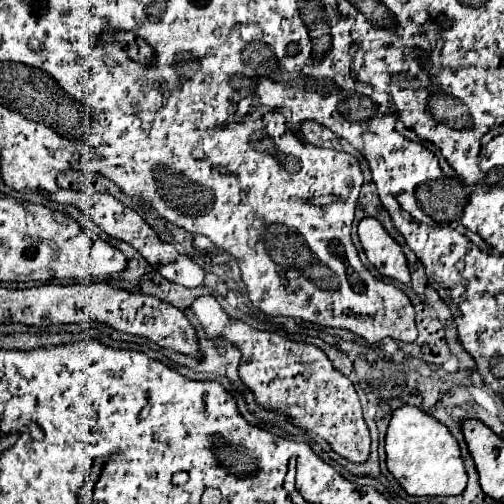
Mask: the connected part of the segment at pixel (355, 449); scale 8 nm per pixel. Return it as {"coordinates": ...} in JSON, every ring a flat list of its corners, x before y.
{"coordinates":[[215,297,195,299,191,311,197,315,209,337,221,335,239,347,239,377,263,409,287,415,295,427,317,433,337,455,351,463,365,463,369,459,371,435,361,415,357,391,353,383,331,365,319,347,295,343,275,332,257,330,243,321,233,321,219,307]]}

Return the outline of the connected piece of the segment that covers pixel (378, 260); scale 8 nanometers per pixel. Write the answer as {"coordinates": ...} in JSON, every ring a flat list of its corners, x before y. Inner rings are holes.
{"coordinates":[[371,217,363,219,359,223,357,233,369,261,377,267,381,275,401,283,411,281,407,259,403,255,401,245,383,229,383,225,377,219,371,219]]}

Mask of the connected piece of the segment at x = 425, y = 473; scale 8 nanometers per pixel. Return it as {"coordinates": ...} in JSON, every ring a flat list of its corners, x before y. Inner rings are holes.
{"coordinates":[[403,405,393,413,385,437,387,469,409,495,461,495,467,487,467,469,457,439,447,425,425,411]]}

